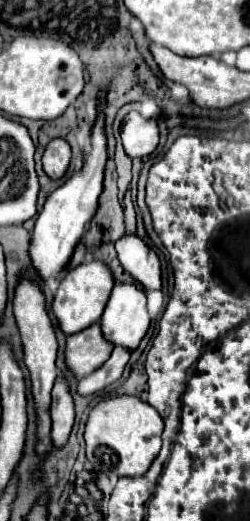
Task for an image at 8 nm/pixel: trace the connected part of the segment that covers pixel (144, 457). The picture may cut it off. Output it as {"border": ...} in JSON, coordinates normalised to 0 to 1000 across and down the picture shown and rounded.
{"border":[[[448,762],[400,770],[352,797],[344,808],[344,877],[368,889],[384,908],[416,912],[576,912],[600,900],[600,889],[640,869],[640,831],[648,831],[640,797],[552,762]]]}

